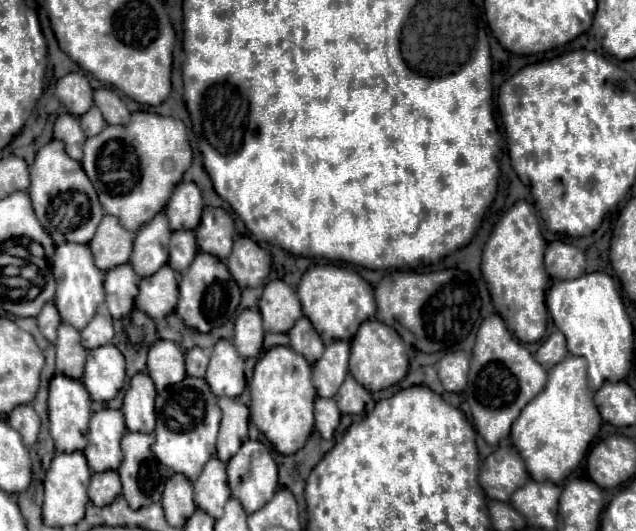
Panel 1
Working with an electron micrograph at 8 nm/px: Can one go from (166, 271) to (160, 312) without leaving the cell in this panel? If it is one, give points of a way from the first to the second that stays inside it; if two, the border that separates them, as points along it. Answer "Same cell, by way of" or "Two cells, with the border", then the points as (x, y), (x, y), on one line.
Same cell, by way of (167, 292)

